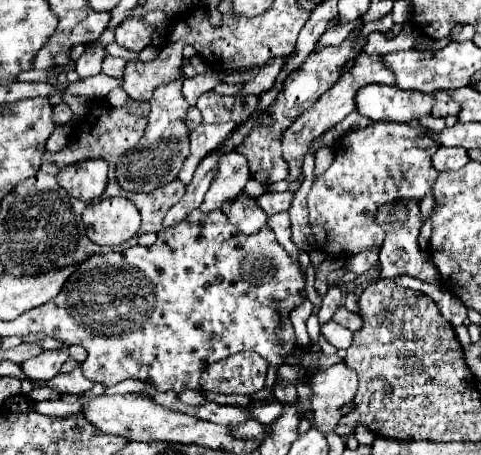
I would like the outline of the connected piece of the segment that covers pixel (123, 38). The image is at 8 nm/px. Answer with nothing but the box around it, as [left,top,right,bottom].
[115,19,151,51]

